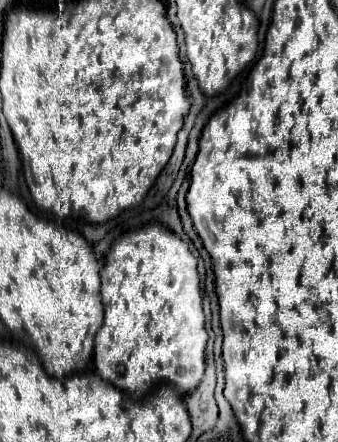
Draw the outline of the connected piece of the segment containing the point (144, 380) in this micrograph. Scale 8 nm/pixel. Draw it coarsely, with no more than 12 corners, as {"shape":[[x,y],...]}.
{"shape":[[166,225],[102,269],[94,365],[132,393],[204,375],[196,259]]}

